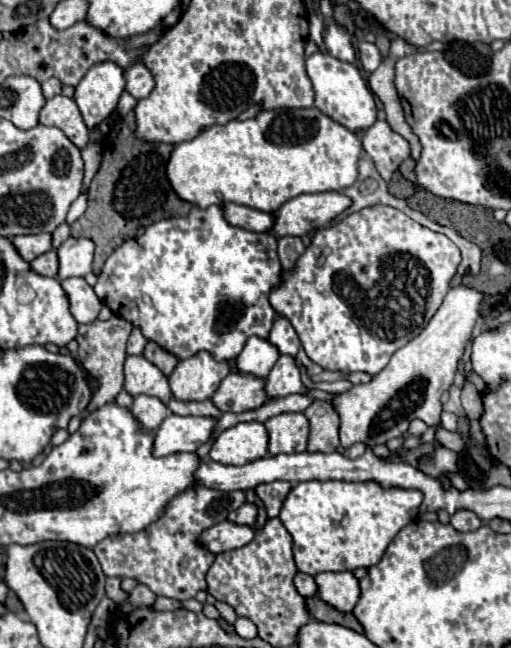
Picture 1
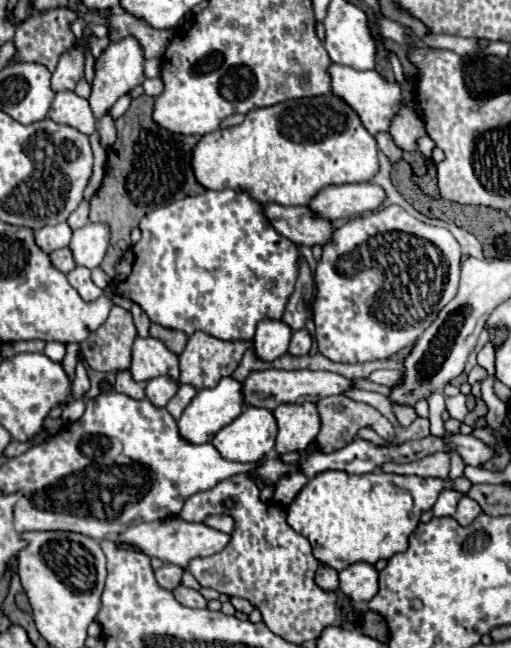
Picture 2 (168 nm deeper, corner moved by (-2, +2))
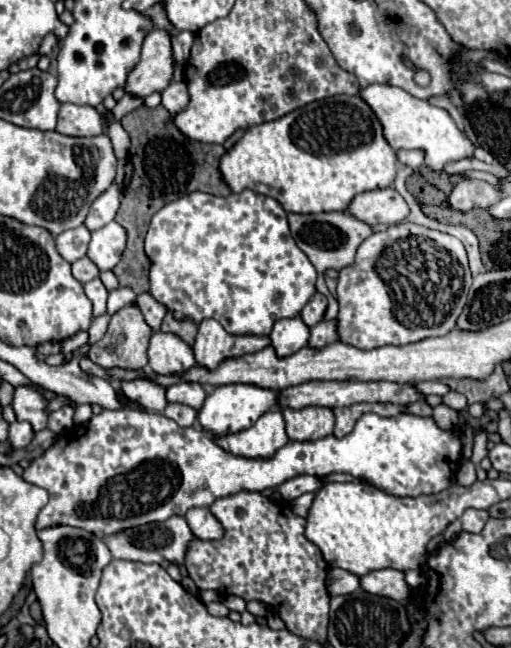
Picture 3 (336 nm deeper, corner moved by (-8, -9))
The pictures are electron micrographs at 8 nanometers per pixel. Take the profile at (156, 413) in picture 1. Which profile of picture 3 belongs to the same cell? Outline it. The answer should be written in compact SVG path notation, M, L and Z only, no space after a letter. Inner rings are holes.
M178 383L166 389L166 397L172 403L184 403L198 411L206 399L206 391L200 383Z

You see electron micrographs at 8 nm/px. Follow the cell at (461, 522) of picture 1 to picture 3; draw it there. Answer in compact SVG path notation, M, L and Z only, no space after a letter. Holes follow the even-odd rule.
M466 509L464 515L460 517L460 523L462 523L462 529L468 531L468 533L480 533L486 525L486 521L490 519L488 511L482 511L482 509Z

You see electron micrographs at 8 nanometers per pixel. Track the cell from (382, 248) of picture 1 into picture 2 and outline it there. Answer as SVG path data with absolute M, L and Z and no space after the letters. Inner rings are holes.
M388 206L346 222L324 244L314 272L318 292L310 310L320 354L340 364L366 364L392 358L400 348L410 346L434 322L442 306L456 296L458 276L460 244L446 228L424 224L400 206Z

